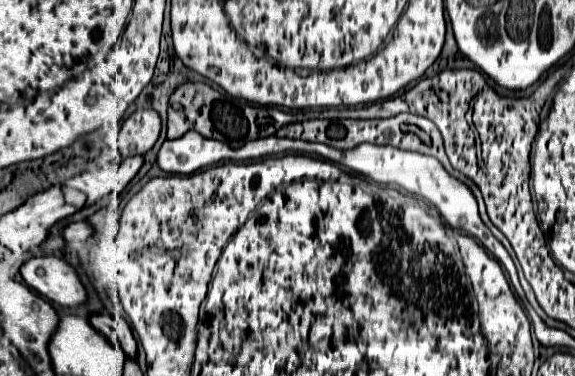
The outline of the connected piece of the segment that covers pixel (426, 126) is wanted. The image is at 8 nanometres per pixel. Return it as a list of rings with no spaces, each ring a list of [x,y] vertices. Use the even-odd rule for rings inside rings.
[[[398,114],[398,116],[392,116],[392,118],[382,118],[382,120],[306,120],[306,122],[296,122],[296,124],[288,124],[288,126],[282,126],[276,136],[288,136],[288,138],[300,138],[300,140],[306,140],[306,142],[320,142],[320,144],[326,144],[326,146],[332,146],[332,148],[340,148],[340,150],[348,150],[348,148],[354,148],[362,142],[372,142],[372,144],[392,144],[392,146],[398,146],[398,148],[404,148],[404,150],[416,150],[416,152],[422,152],[422,154],[430,154],[434,158],[438,158],[442,162],[442,166],[446,168],[447,172],[458,178],[461,182],[464,182],[472,190],[479,207],[480,217],[482,221],[488,226],[492,234],[502,243],[502,245],[508,250],[515,265],[517,266],[518,276],[520,284],[525,292],[526,298],[534,310],[538,312],[538,316],[548,322],[548,316],[544,314],[544,310],[540,308],[540,304],[536,298],[534,298],[534,292],[532,287],[526,281],[522,268],[515,252],[508,242],[508,239],[496,228],[490,221],[486,206],[482,197],[482,194],[477,185],[467,178],[463,173],[454,169],[452,164],[448,162],[448,156],[444,152],[444,146],[442,146],[442,136],[438,134],[438,128],[428,120],[428,118],[422,118],[422,116],[416,116],[416,114]]]

